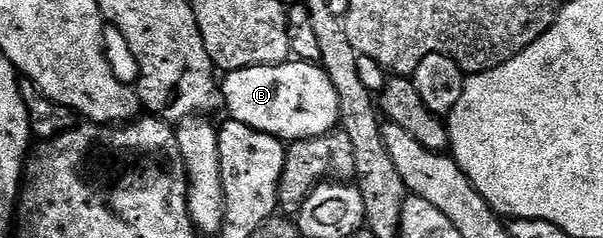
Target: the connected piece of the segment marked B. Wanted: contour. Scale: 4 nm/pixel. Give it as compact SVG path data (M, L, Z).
M289 59L287 64L274 66L250 66L227 73L222 80L222 104L228 107L227 115L254 130L262 130L285 142L310 140L337 131L340 123L338 94L330 83L326 70L319 63L308 64L305 60Z

